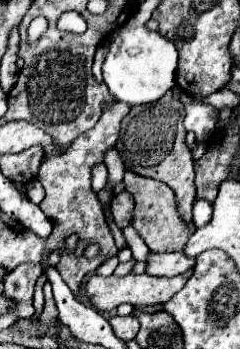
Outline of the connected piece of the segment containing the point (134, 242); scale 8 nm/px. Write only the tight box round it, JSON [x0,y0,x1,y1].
[123,226,150,261]

